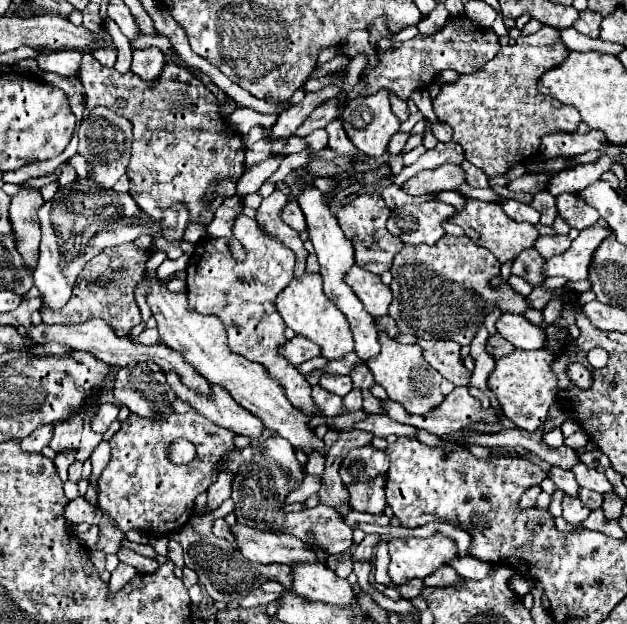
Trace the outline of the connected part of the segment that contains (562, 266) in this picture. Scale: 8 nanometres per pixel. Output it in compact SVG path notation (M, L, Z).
M599 225L583 229L579 233L579 237L571 243L571 247L563 255L555 255L555 257L545 261L545 267L543 267L545 277L561 275L569 283L587 279L587 269L589 269L589 263L591 263L591 255L595 251L595 247L599 247L599 243L609 233L611 233L609 227L603 229Z

